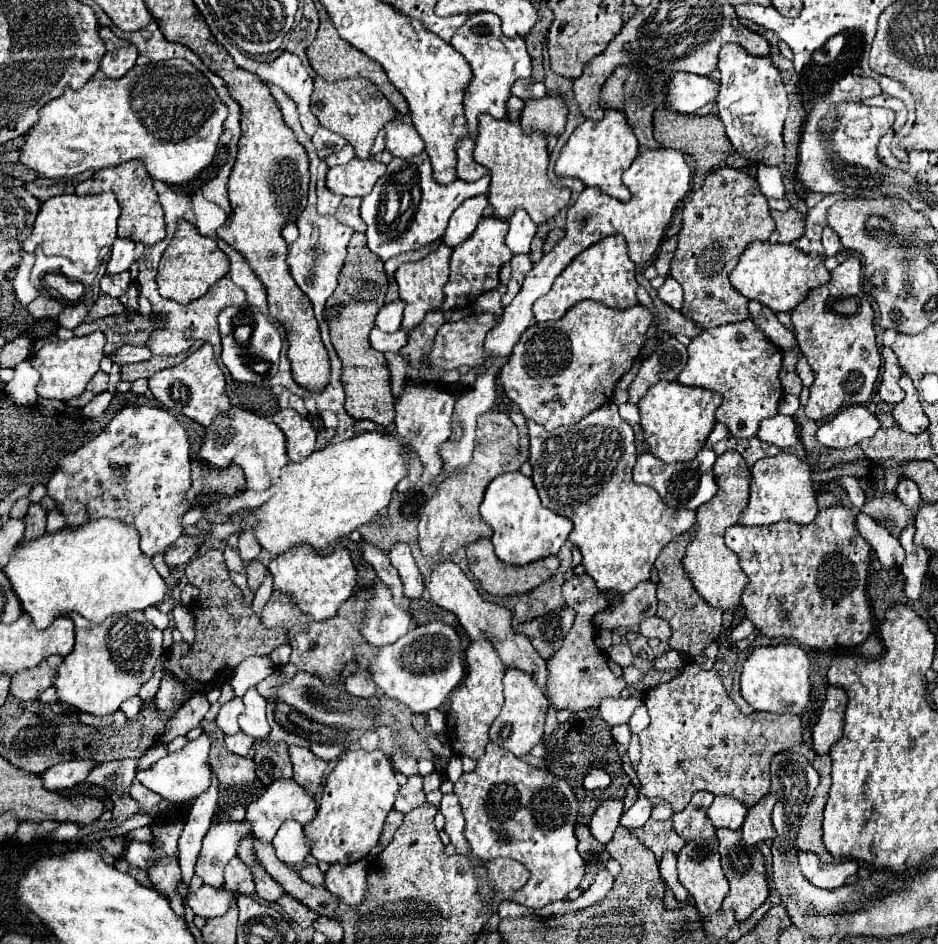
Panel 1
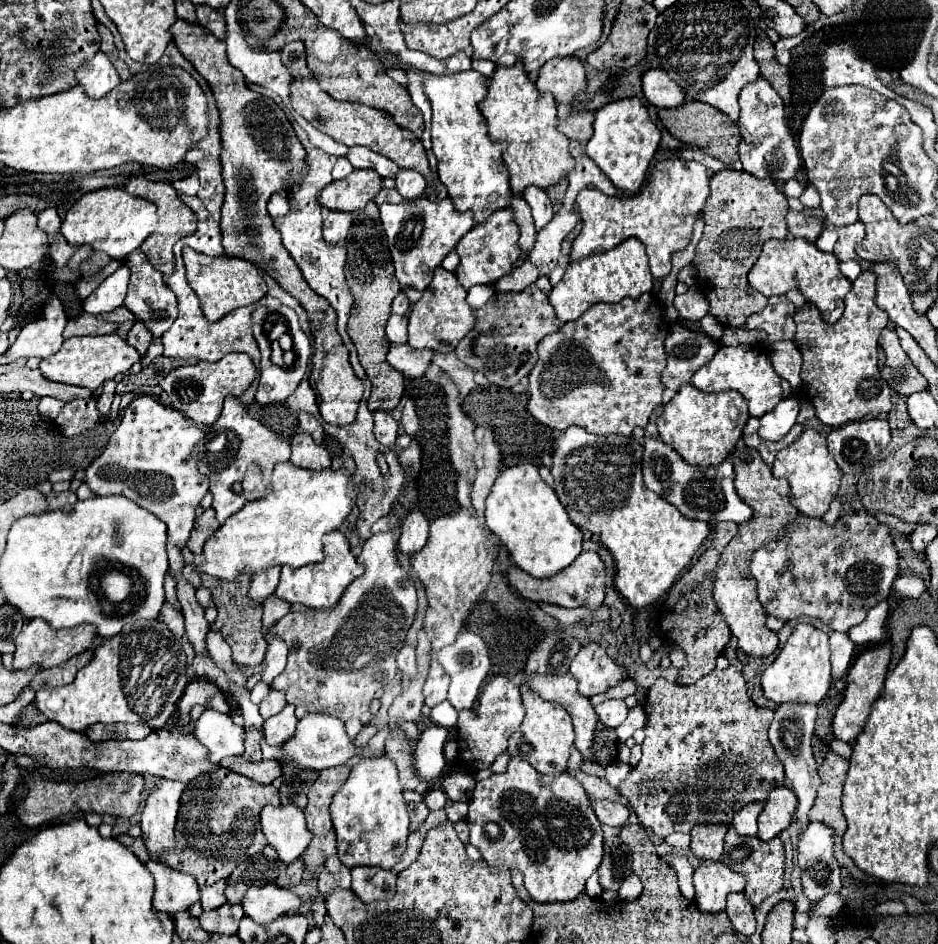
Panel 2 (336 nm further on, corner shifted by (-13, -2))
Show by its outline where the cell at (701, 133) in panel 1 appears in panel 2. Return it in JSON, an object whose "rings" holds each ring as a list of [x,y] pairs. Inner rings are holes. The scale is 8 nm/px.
{"rings":[[[691,100],[677,110],[675,108],[673,110],[659,110],[659,120],[669,130],[671,136],[675,136],[681,142],[687,142],[687,144],[693,144],[693,146],[701,148],[703,152],[707,152],[709,156],[725,162],[727,166],[733,164],[739,158],[737,156],[737,146],[741,142],[739,128],[735,126],[735,122],[727,114],[719,112],[717,108],[713,108],[709,104]]]}

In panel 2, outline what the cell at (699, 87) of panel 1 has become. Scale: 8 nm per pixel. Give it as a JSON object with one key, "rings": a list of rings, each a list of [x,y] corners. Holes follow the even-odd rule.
{"rings":[[[661,68],[643,74],[643,94],[657,108],[677,108],[685,104],[685,92]]]}

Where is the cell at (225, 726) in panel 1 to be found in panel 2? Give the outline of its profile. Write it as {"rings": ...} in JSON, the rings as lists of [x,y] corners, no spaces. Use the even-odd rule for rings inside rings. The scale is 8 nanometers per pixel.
{"rings":[[[271,690],[271,692],[265,696],[265,700],[259,704],[261,716],[263,716],[263,718],[269,718],[269,716],[273,716],[273,714],[279,714],[285,704],[287,704],[287,702],[285,702],[285,694],[283,694],[283,692],[277,692],[277,690]]]}

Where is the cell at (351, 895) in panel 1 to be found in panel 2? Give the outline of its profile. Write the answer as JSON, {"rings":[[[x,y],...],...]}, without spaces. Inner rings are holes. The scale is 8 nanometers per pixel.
{"rings":[[[355,866],[351,868],[351,890],[361,898],[361,902],[377,902],[387,900],[395,894],[397,876],[391,870],[375,868],[375,866]]]}

